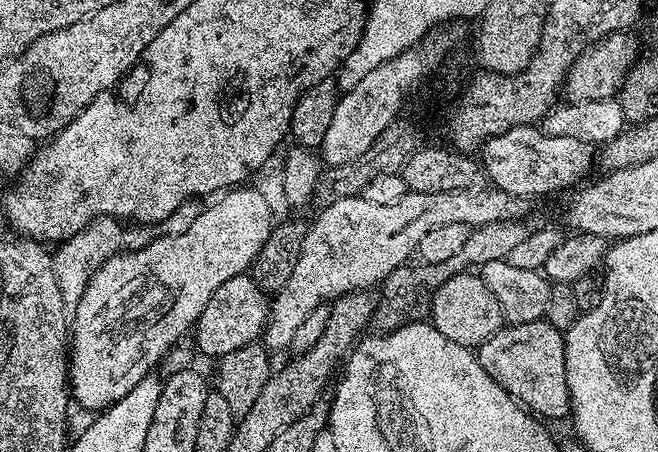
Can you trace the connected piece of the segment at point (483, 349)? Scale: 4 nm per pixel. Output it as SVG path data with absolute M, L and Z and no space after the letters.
M547 319L508 324L498 329L480 345L478 359L482 370L486 370L498 386L505 388L537 417L548 421L560 420L563 416L565 419L569 415L572 399L566 386L564 332L556 329Z

